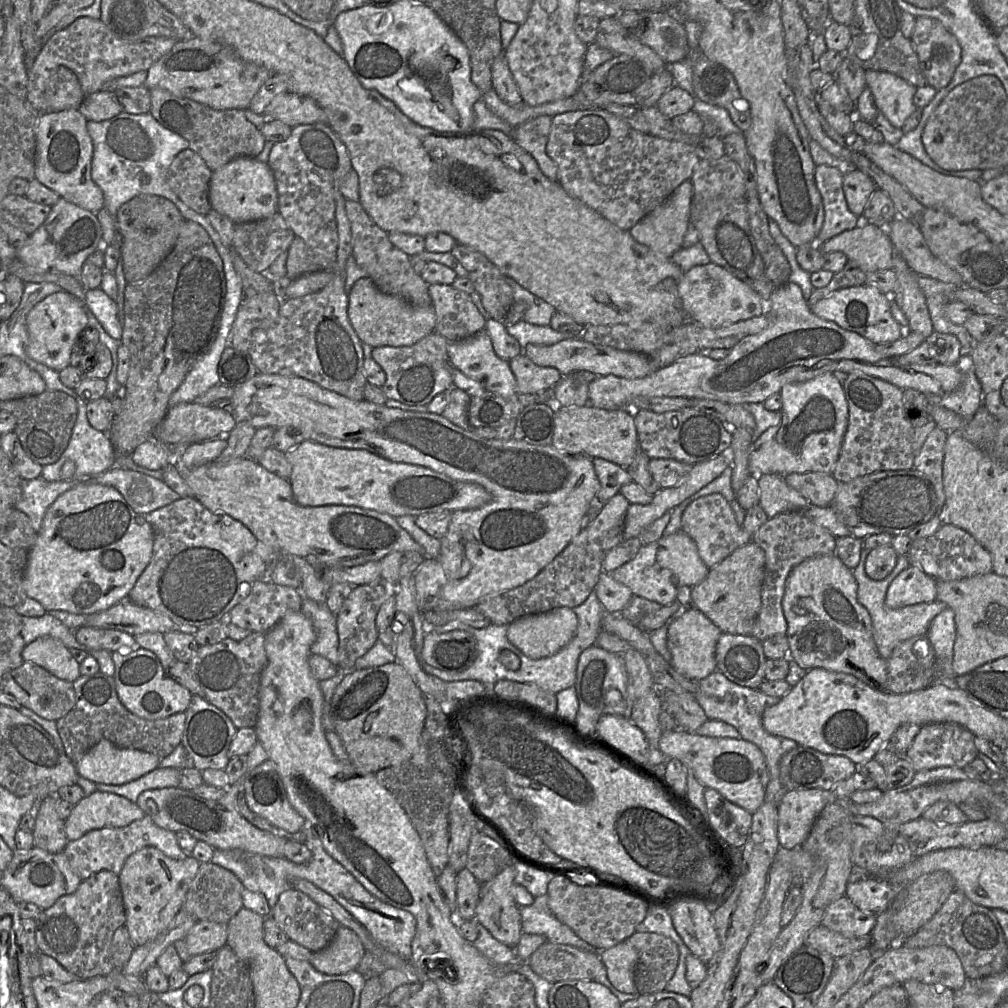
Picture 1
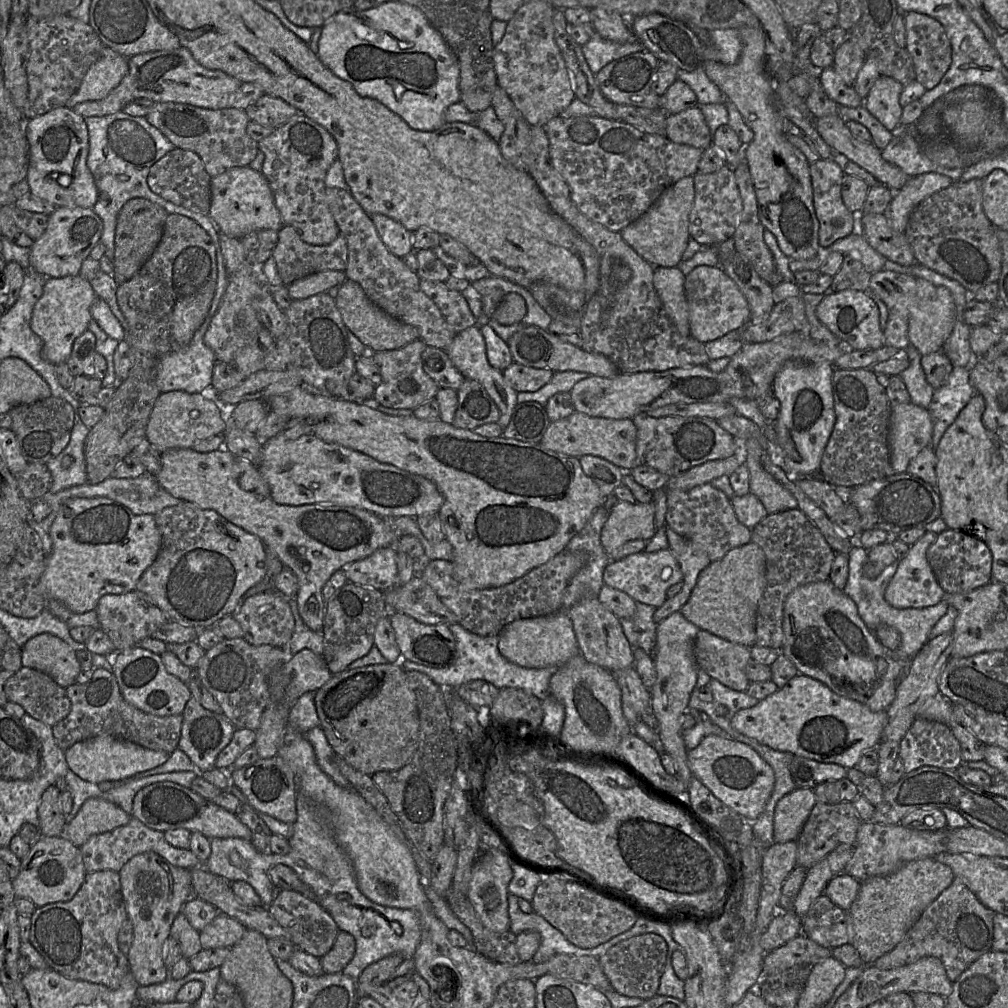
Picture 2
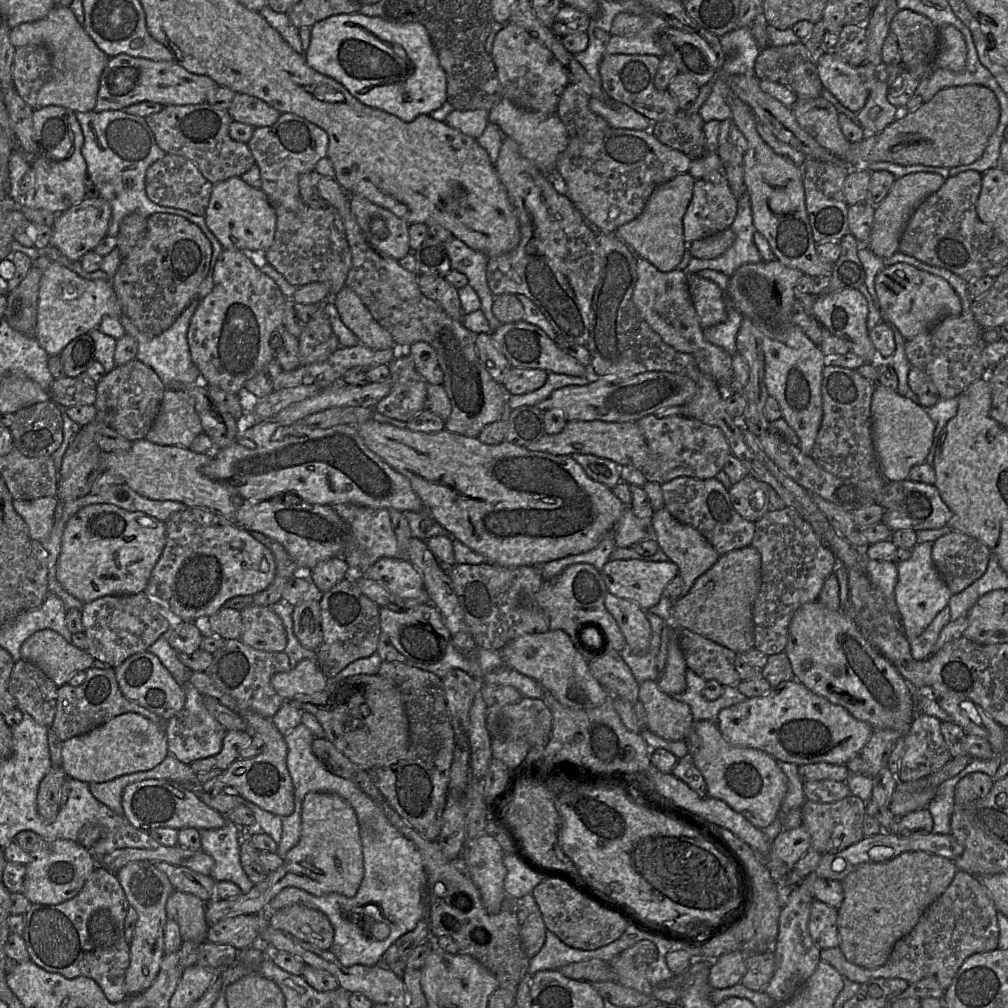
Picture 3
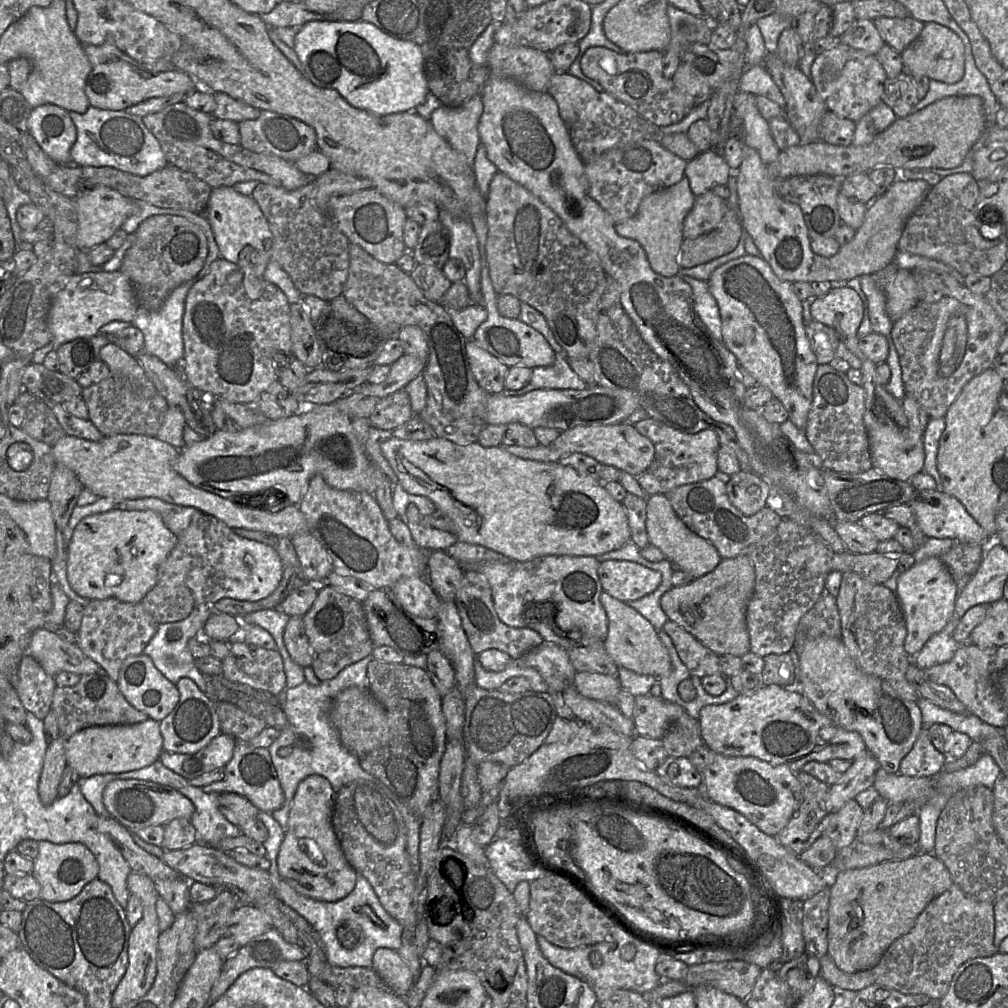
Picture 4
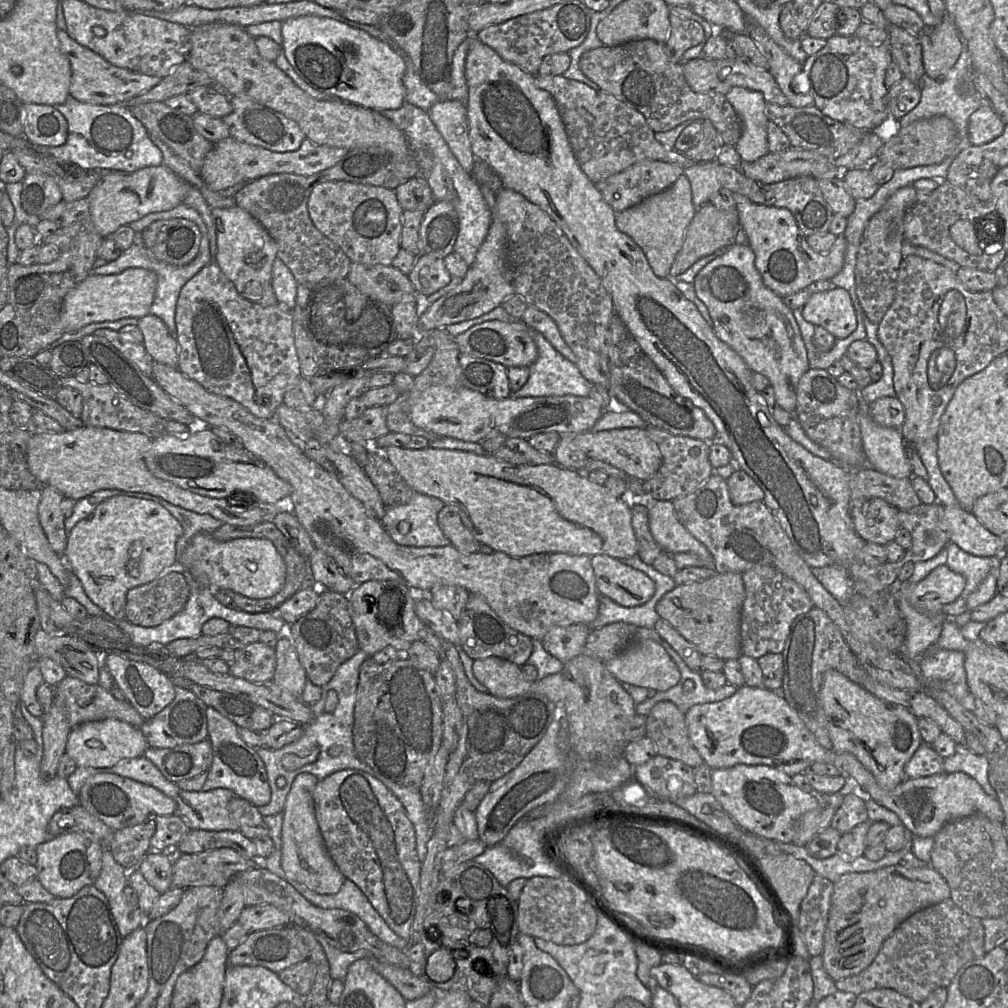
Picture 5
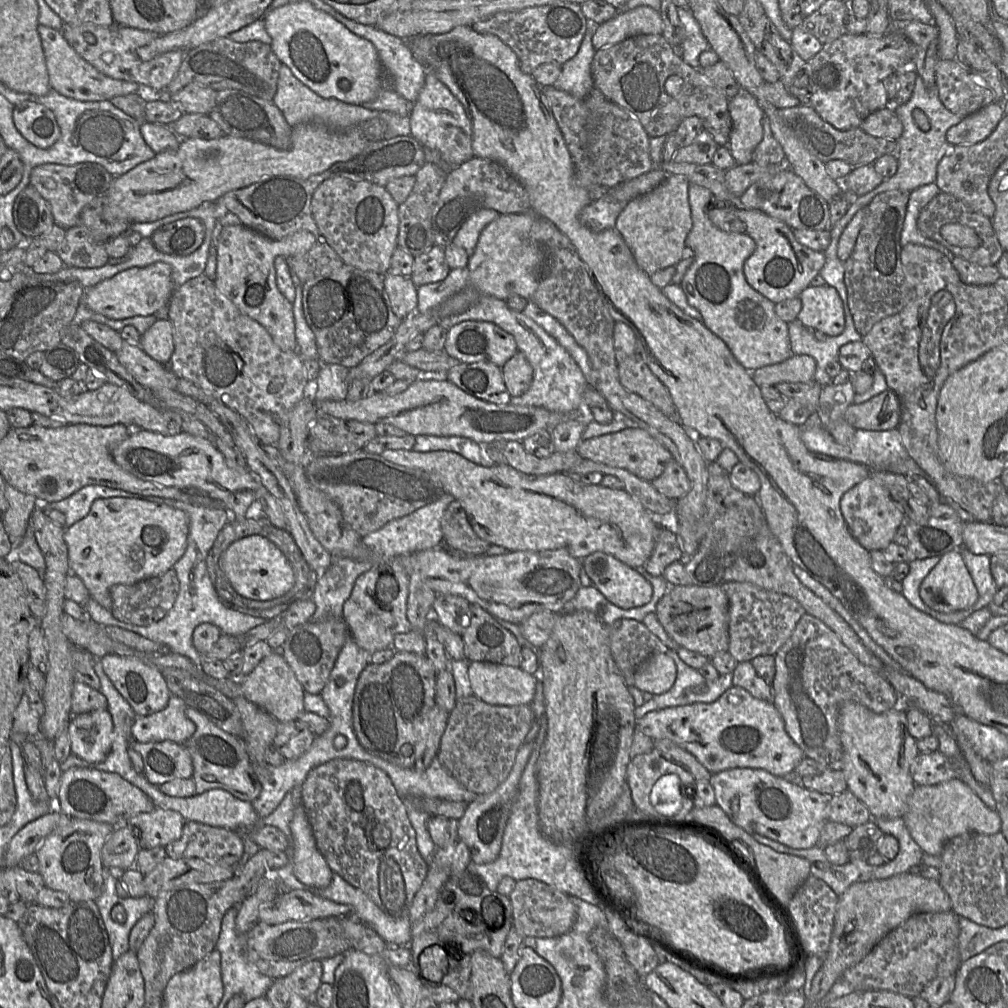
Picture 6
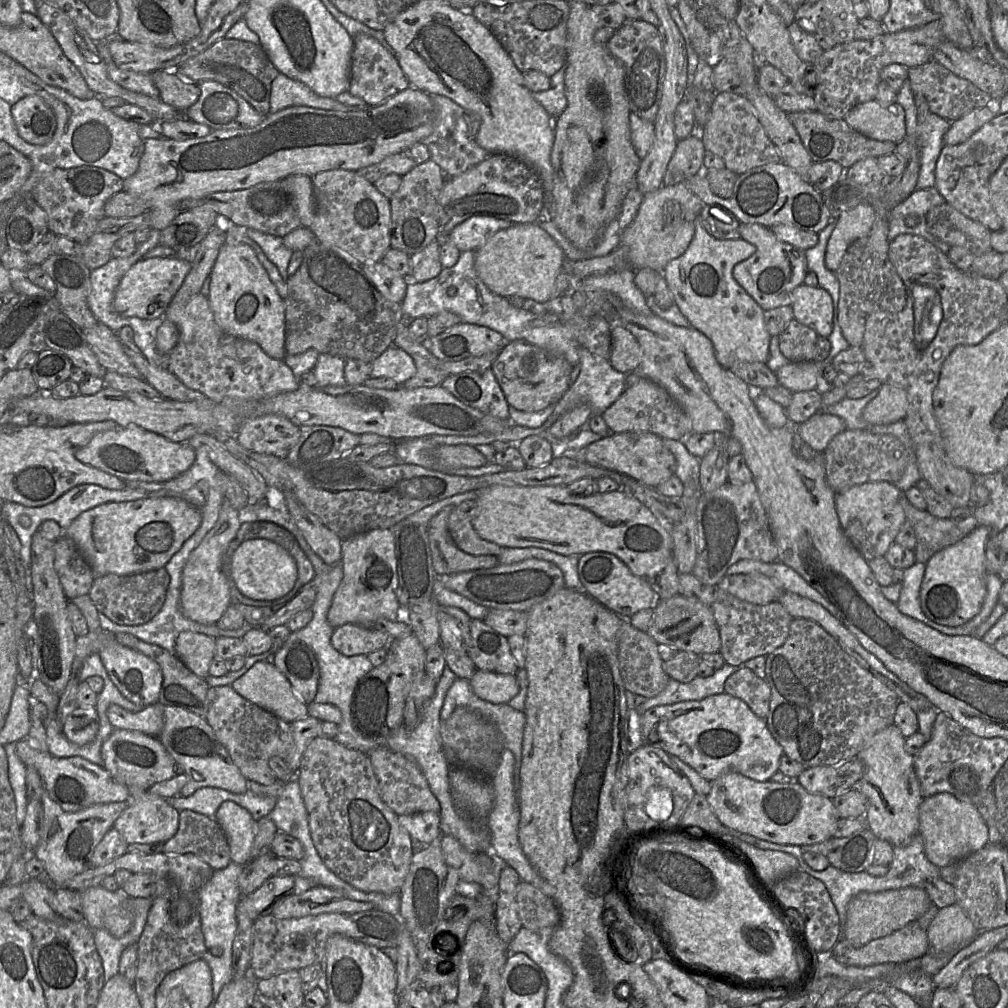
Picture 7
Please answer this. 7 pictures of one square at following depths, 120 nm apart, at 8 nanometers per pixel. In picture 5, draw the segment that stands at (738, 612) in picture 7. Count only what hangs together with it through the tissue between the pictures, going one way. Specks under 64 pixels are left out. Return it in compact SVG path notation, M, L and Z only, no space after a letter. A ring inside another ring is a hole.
M760 565L742 574L745 599L740 615L740 640L743 655L759 659L767 654L782 653L787 636L794 620L810 611L814 605L807 592L794 580L770 565Z

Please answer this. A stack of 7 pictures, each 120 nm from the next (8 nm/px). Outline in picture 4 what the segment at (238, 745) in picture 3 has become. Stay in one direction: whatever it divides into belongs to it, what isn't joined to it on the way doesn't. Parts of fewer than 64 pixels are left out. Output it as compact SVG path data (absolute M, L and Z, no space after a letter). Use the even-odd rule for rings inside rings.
M221 733L194 754L163 752L158 761L186 780L195 779L204 773L223 769L233 756L236 739Z

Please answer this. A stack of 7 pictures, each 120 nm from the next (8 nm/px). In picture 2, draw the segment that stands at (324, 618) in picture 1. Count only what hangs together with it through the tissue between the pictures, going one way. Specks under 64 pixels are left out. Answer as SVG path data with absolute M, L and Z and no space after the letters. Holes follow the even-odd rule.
M296 597L286 599L295 621L292 638L289 642L289 652L294 656L303 649L309 649L317 655L322 655L324 649L323 632L313 631L305 625L298 611Z

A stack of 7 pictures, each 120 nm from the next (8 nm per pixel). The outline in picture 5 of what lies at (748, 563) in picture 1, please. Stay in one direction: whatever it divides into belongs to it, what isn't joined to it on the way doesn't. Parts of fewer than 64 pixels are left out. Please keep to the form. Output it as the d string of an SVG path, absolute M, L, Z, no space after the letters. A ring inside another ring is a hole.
M715 572L704 581L676 585L657 602L656 612L702 655L726 661L738 659L742 655L740 615L744 599L745 588L741 573Z

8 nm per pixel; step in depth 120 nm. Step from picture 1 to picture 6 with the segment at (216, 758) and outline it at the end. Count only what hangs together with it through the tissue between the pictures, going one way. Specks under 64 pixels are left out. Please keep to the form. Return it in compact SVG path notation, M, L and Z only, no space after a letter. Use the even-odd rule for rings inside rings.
M171 695L163 710L135 718L131 727L132 739L144 743L172 741L183 744L196 730L185 714L186 708L181 698Z

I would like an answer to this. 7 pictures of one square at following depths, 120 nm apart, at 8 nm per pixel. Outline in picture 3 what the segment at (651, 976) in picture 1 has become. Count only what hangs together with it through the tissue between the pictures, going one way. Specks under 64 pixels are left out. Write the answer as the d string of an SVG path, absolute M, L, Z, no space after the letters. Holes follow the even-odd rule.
M642 940L622 951L608 964L620 985L651 996L654 988L647 979L647 971L657 958L657 946L649 940Z

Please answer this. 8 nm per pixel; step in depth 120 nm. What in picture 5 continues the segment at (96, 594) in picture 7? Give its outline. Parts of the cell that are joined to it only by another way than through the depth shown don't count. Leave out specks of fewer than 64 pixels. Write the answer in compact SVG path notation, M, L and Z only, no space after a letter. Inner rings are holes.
M177 567L168 570L155 580L127 592L125 619L132 624L143 627L158 626L185 607L190 592L190 577Z

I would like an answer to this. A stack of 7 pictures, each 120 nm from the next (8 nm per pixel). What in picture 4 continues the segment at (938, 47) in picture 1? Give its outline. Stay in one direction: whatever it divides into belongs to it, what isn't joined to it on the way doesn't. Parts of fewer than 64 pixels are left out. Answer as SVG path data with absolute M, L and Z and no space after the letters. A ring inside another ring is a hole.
M879 17L874 20L886 44L902 53L920 35L924 23L913 18Z

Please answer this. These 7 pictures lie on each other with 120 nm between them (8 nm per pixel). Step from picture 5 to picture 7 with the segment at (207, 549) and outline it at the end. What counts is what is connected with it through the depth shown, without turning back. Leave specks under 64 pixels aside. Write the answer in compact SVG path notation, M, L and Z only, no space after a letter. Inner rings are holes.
M267 539L242 542L231 558L231 576L238 590L253 600L276 600L289 593L297 580L297 566L290 554Z

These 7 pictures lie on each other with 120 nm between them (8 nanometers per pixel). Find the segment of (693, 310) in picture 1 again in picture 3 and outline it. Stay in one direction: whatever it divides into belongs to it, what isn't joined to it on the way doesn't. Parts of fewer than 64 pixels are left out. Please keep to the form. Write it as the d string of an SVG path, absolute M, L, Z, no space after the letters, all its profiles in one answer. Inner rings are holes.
M694 274L689 276L689 290L703 329L727 319L726 295L718 284Z

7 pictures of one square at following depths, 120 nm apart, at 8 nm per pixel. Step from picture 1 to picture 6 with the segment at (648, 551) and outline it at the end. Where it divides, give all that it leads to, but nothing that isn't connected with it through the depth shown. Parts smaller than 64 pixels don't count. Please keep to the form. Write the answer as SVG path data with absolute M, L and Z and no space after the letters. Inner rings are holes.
M594 552L586 556L582 569L590 585L621 609L644 606L652 598L652 586L638 570L610 554Z

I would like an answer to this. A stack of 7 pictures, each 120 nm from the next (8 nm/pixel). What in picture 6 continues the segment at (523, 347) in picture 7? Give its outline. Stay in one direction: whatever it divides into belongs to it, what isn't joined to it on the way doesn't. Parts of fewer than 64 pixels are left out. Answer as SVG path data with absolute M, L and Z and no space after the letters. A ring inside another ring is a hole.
M517 351L501 367L504 383L512 397L524 394L530 387L534 370L524 354Z

